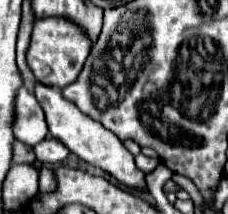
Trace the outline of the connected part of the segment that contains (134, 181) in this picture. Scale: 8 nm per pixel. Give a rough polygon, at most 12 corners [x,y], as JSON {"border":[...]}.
{"border":[[34,84],[50,134],[84,162],[144,190],[134,156],[60,88]]}

